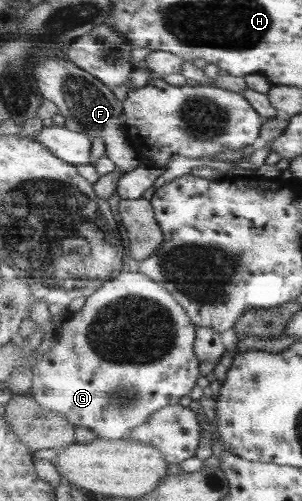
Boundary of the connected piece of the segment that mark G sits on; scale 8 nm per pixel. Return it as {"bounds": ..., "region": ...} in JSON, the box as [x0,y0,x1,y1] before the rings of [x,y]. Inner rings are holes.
{"bounds":[30,272,201,440],"region":[[[122,272],[115,280],[106,281],[100,286],[95,294],[87,299],[85,307],[81,311],[73,312],[73,318],[59,327],[57,330],[58,343],[48,354],[45,354],[43,359],[38,360],[37,364],[31,367],[34,383],[30,394],[44,407],[64,414],[76,428],[83,427],[93,430],[97,434],[97,439],[123,440],[129,438],[131,430],[145,424],[153,413],[157,413],[165,406],[177,404],[183,396],[191,394],[191,390],[197,386],[197,380],[201,376],[201,372],[199,372],[200,362],[195,354],[194,345],[197,333],[198,327],[192,322],[187,310],[179,305],[175,298],[171,297],[166,288],[153,282],[142,272]]]}

